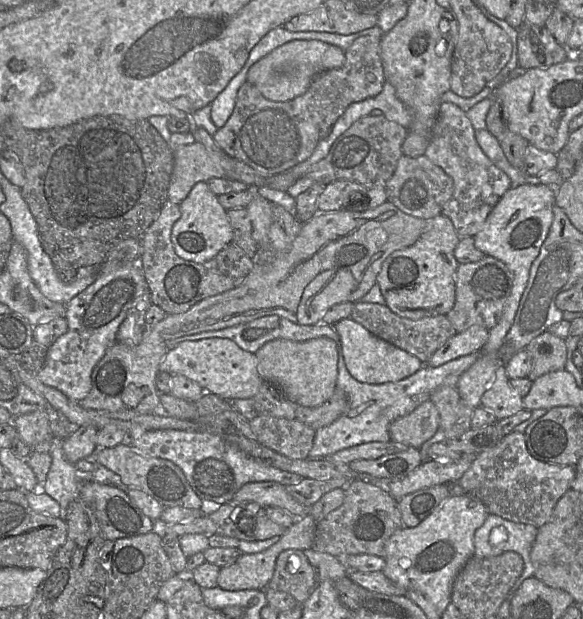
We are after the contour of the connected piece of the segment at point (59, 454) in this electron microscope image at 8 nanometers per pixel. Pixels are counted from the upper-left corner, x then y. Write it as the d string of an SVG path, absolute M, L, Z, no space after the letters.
M52 438L49 452L51 465L45 481L39 487L59 504L62 519L69 503L79 497L80 485L80 475L74 464L70 463L64 455L63 441Z

